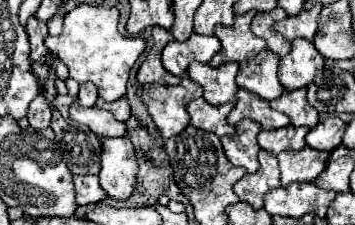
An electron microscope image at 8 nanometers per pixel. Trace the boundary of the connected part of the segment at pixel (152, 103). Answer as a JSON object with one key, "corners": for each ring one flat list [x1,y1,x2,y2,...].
{"corners":[[188,77,180,81,180,85,144,85,142,101,156,123,156,129,164,139,174,137,186,129,190,123,190,115,186,111,188,103,202,95,200,85,192,83]]}

